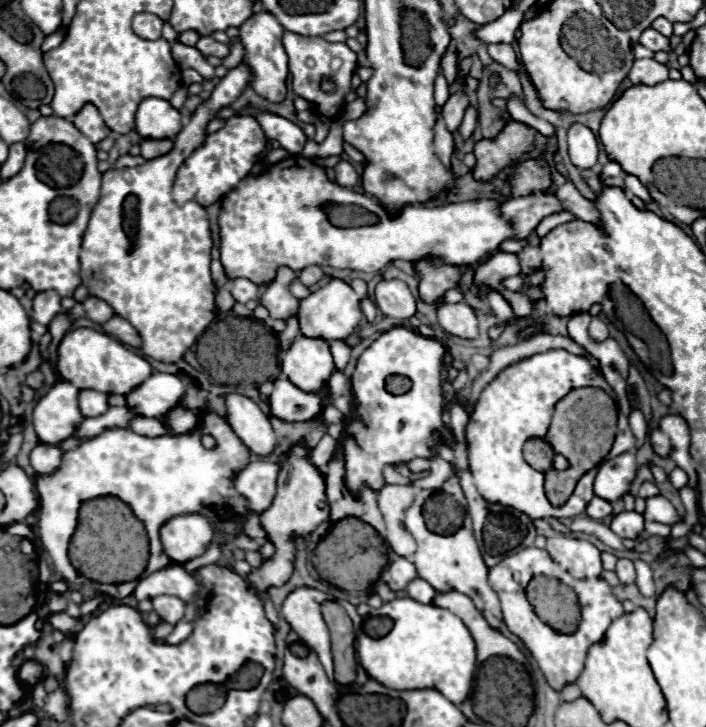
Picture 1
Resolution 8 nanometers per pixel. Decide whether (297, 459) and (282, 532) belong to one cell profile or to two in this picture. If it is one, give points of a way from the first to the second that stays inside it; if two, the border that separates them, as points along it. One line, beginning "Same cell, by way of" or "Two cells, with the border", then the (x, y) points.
Same cell, by way of (290, 496)

